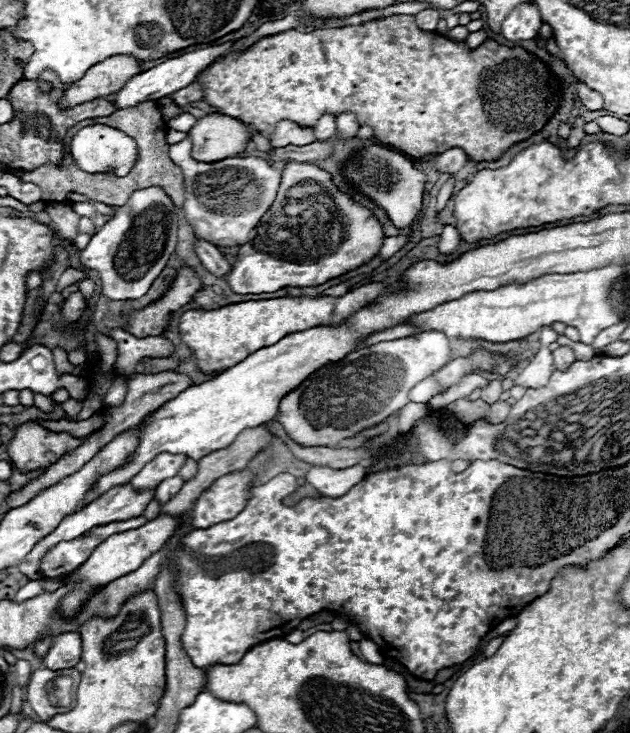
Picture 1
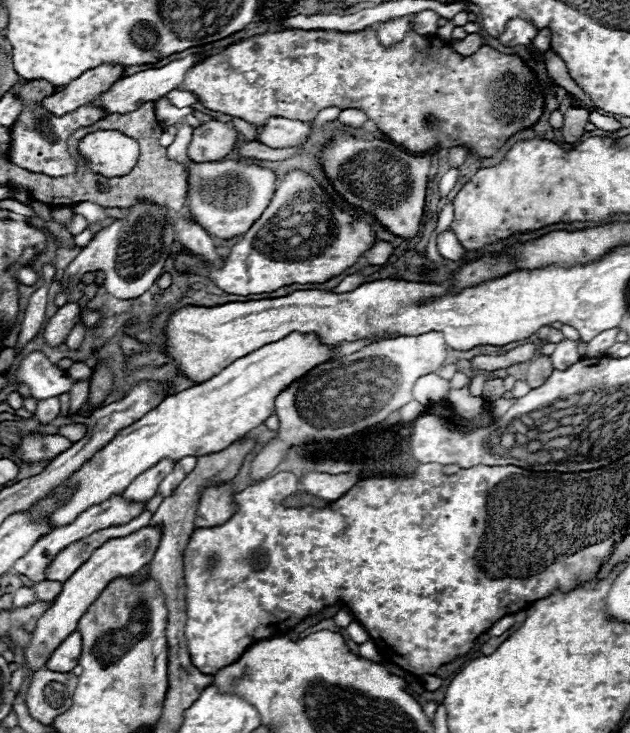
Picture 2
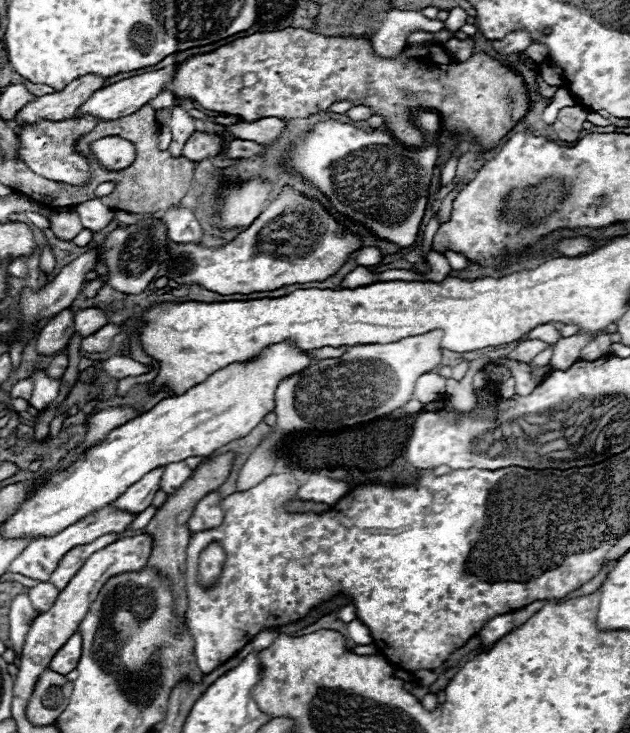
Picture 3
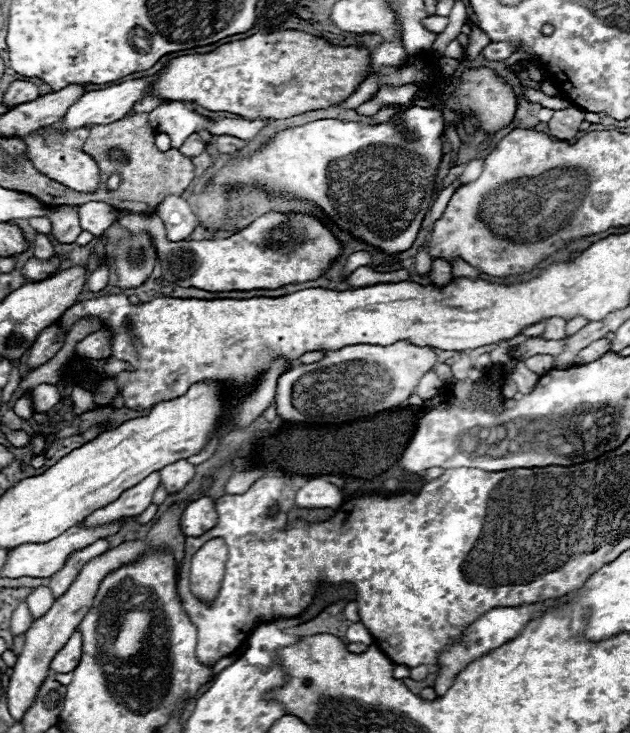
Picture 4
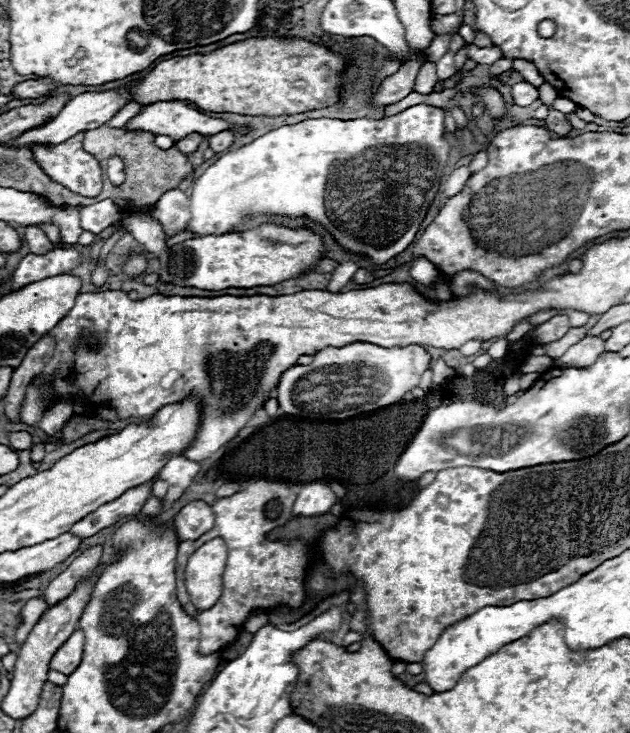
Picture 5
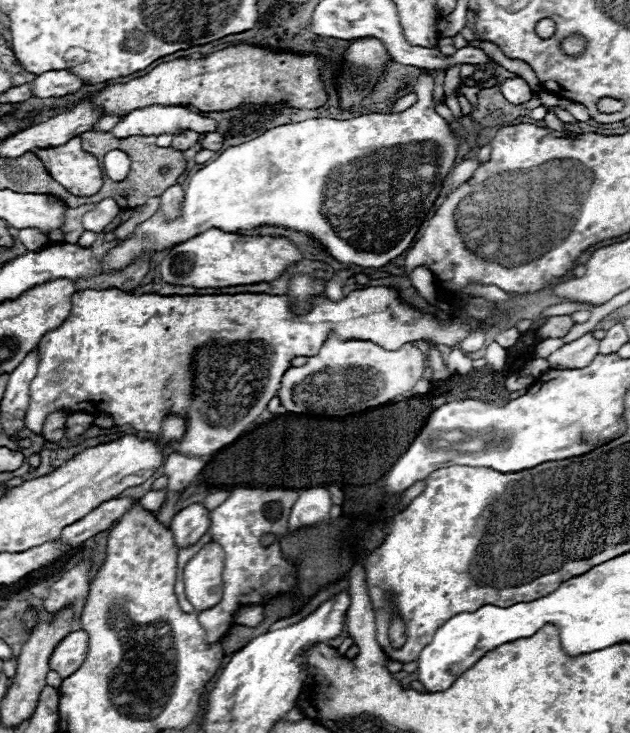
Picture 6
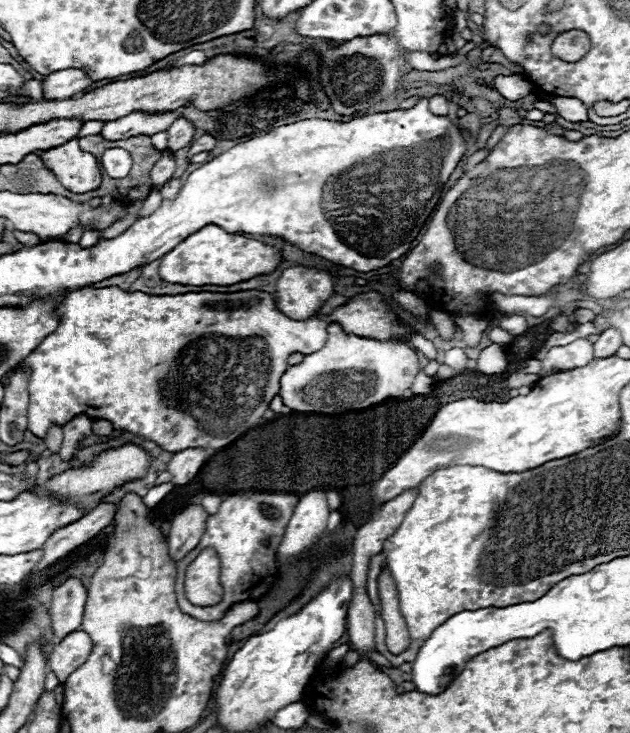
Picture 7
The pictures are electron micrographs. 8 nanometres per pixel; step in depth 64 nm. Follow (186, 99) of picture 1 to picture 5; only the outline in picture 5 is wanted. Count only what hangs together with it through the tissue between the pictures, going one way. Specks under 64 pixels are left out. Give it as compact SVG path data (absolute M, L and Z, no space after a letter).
M140 104L124 106L118 114L114 114L114 116L112 116L112 122L106 122L106 126L124 126L124 124L126 124L134 114L138 114L142 108L144 108L144 106L140 106Z

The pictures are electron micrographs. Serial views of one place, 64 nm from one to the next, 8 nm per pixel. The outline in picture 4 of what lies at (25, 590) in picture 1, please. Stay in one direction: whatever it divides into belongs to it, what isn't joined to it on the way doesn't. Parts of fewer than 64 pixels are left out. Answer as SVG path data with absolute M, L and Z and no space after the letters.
M22 602L22 604L14 610L14 614L12 614L12 634L16 636L16 634L26 632L26 628L30 626L30 622L32 622L32 618L30 618L28 606L26 606L26 602Z

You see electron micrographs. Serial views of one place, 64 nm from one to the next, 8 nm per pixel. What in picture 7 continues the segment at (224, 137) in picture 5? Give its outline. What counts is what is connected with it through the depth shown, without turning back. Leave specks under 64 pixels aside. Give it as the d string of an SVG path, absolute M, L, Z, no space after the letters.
M204 134L204 136L194 138L192 144L190 144L190 150L188 150L188 160L192 160L192 156L198 154L198 152L208 152L208 150L212 150L214 144L216 144L216 140L214 140L214 136L210 136L210 134Z

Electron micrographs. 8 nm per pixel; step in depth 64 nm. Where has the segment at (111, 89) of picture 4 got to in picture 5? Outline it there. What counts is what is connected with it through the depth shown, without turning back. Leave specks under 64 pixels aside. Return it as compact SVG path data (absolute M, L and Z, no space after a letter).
M106 90L106 92L86 92L76 96L72 102L68 102L64 106L64 110L60 110L60 114L56 118L52 118L50 122L46 122L44 126L36 126L32 130L26 130L22 136L14 138L12 142L8 142L6 146L12 148L24 148L24 146L34 146L34 144L60 144L66 142L68 138L76 136L78 132L86 132L92 130L96 126L106 124L126 102L128 98L122 96L118 90Z

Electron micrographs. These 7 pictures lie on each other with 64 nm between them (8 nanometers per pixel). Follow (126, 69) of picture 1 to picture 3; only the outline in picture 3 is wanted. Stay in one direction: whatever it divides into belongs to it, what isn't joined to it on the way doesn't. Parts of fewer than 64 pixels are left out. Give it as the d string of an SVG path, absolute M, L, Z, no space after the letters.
M82 76L74 82L70 82L64 90L60 92L52 92L46 96L38 96L36 100L28 102L18 114L16 114L16 124L20 128L28 126L28 124L36 124L40 120L64 120L70 118L76 108L86 102L96 90L100 90L104 84L104 78L100 76Z

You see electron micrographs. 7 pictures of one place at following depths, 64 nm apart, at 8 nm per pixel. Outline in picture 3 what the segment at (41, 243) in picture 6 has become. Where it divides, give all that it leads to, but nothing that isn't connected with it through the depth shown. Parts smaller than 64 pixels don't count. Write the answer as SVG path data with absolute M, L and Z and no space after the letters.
M44 246L42 254L40 254L40 266L44 268L46 274L50 274L54 270L54 264L56 264L56 260L54 260L54 254L52 254L50 246Z

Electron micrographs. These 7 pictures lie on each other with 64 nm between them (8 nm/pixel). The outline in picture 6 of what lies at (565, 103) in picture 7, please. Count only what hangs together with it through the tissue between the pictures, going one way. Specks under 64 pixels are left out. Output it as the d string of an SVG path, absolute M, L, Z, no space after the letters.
M570 102L570 106L566 108L566 112L570 112L578 122L588 122L590 120L590 114L588 114L588 110L586 110L586 106L582 106L580 102Z

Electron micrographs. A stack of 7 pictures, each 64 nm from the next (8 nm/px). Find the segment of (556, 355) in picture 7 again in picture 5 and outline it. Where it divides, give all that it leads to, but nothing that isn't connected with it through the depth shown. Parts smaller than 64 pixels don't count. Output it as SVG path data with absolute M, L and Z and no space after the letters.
M586 336L578 344L570 346L560 358L554 358L554 366L560 368L584 368L596 362L596 358L604 352L604 340L598 336Z

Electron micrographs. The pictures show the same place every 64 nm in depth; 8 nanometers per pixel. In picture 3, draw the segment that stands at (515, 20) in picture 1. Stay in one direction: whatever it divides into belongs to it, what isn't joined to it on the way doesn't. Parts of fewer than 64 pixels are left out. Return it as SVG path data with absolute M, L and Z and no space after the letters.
M512 32L508 34L504 40L494 40L494 52L498 54L514 54L514 52L522 52L530 46L530 34L528 32Z

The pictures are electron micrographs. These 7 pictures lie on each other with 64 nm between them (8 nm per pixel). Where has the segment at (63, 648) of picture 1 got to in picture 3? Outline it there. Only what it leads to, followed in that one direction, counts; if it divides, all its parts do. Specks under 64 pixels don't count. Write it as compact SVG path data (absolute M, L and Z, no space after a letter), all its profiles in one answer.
M72 634L68 638L68 642L54 654L54 658L50 660L50 670L56 670L58 674L68 674L76 668L78 660L82 654L82 636L80 634Z

